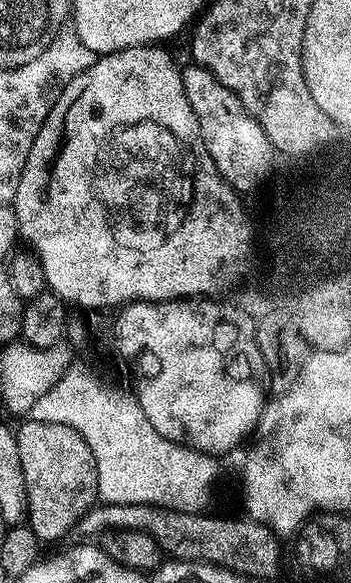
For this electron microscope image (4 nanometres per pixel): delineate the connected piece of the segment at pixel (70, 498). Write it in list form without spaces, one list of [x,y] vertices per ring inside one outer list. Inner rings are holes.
[[[25,422],[18,426],[18,457],[22,460],[22,476],[26,476],[28,521],[41,543],[56,542],[75,531],[80,519],[98,502],[98,472],[90,444],[66,428],[66,424]]]

